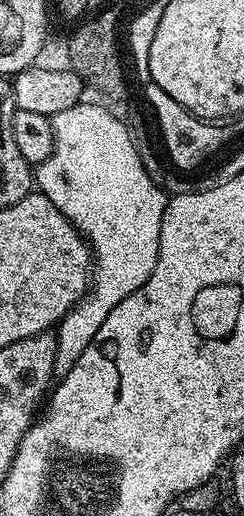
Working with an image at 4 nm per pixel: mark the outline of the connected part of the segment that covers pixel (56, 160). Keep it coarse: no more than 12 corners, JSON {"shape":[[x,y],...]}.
{"shape":[[111,109],[51,115],[39,193],[88,243],[64,378],[150,280],[169,195]]}

